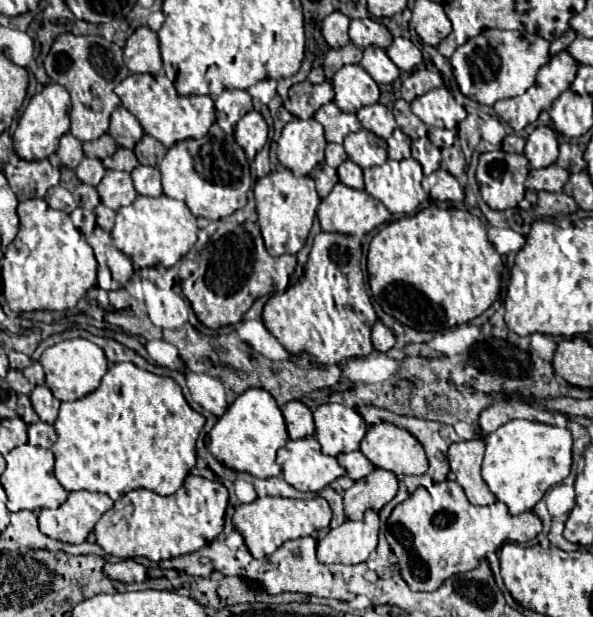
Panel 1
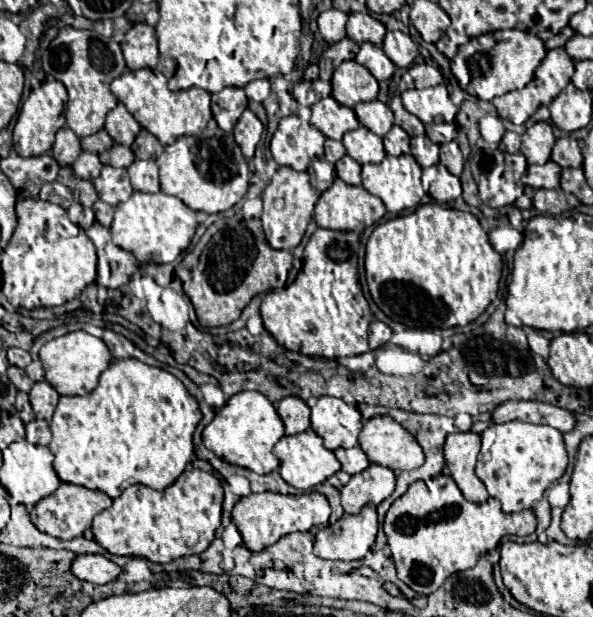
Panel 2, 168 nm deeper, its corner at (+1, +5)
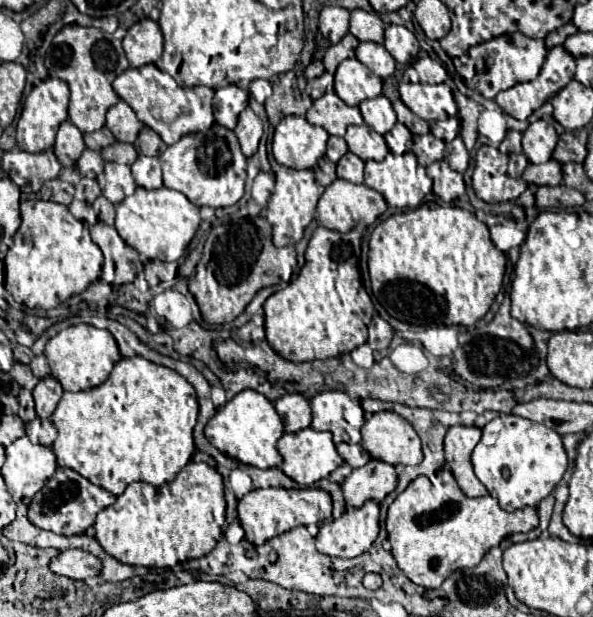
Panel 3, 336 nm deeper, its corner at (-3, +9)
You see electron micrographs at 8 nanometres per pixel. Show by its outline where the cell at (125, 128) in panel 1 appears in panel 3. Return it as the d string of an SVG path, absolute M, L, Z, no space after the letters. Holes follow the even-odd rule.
M120 100L116 106L112 106L106 114L106 128L110 128L110 132L120 142L134 142L138 132L142 130L142 126L144 124L136 118L134 110L124 100Z

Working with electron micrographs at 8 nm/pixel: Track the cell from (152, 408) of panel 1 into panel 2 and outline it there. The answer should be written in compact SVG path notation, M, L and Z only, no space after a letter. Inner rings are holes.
M126 358L126 360L114 360L108 370L100 376L100 382L96 386L96 390L92 390L86 396L60 396L60 402L56 406L56 412L50 420L50 430L52 430L52 442L50 442L50 452L54 454L54 470L60 476L62 482L70 482L70 484L78 484L84 488L92 488L92 490L100 490L104 494L108 494L110 498L118 498L122 494L122 490L126 490L132 484L144 484L148 488L154 490L164 490L170 484L176 482L176 478L184 472L186 464L192 460L194 456L194 446L192 446L192 434L200 422L202 414L198 410L198 402L190 396L190 392L184 388L184 384L170 372L156 368L156 366L148 366L136 358Z

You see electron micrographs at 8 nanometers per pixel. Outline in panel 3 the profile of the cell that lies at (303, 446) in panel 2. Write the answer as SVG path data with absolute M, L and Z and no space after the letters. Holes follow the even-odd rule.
M304 428L294 434L284 434L278 440L278 452L282 454L282 472L290 476L300 486L310 486L322 478L328 478L330 472L334 472L338 466L344 464L340 454L336 452L336 446L332 442L330 432L318 432L314 428Z

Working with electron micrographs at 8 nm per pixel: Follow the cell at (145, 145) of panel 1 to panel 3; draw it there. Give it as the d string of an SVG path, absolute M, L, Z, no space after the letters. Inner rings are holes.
M144 126L134 142L136 150L144 156L158 156L160 154L160 148L162 148L162 138L148 126Z

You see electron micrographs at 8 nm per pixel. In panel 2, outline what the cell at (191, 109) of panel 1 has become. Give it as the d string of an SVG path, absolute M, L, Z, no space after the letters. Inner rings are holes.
M150 68L142 70L126 70L120 78L110 84L112 94L126 104L128 112L138 120L142 128L154 134L164 146L172 144L180 136L198 136L206 128L212 118L210 112L210 94L202 88L188 88L172 92L168 88L168 80L164 74L154 72Z

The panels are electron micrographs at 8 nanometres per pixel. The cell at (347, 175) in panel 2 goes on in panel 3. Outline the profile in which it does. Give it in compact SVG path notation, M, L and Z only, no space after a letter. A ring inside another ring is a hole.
M346 152L342 156L342 160L338 160L338 178L354 182L354 184L362 184L362 172L364 172L364 160L360 160L356 154Z

